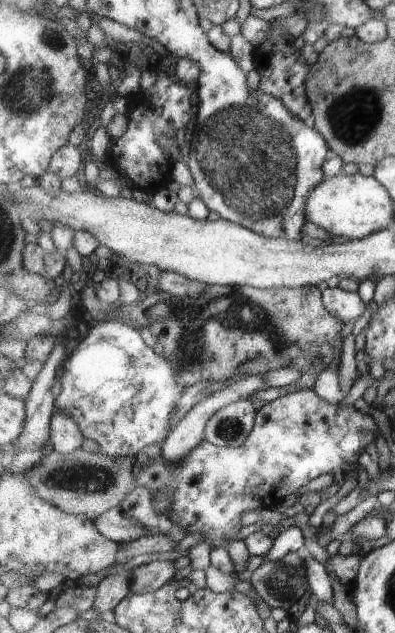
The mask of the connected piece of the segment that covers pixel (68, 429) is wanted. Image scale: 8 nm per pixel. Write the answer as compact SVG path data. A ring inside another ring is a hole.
M57 409L55 418L51 422L53 428L52 444L54 450L63 454L73 454L77 450L83 450L85 444L85 434L81 430L81 426L75 422L75 418L69 418L67 414L63 414Z

